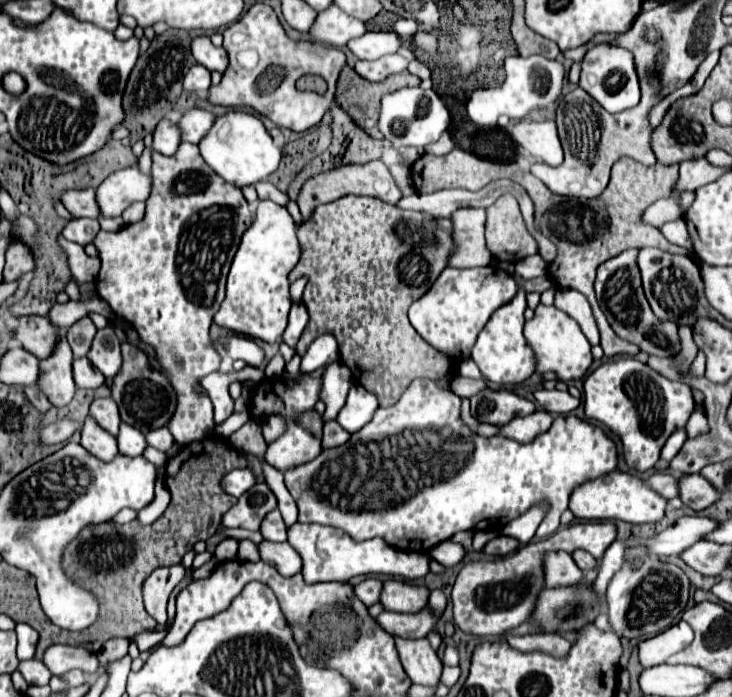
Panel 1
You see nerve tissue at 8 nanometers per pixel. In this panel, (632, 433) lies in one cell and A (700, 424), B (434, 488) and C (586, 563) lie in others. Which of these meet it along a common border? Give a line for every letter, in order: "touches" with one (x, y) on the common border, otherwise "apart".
A: touches (690, 417)
B: touches (593, 421)
C: apart

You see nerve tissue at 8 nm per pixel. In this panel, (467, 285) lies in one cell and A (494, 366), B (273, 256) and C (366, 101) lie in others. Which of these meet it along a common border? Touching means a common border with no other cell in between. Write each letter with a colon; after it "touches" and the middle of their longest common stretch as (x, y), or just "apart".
A: touches (490, 317)
B: apart
C: apart

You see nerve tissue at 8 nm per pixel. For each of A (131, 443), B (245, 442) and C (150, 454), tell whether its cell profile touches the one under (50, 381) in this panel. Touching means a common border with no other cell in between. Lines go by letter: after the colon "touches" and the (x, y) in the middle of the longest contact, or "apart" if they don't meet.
A: apart
B: apart
C: apart

